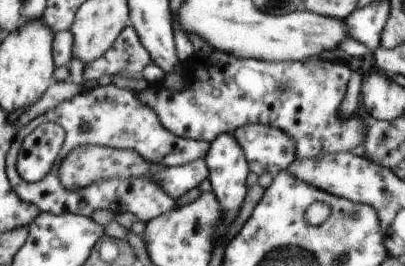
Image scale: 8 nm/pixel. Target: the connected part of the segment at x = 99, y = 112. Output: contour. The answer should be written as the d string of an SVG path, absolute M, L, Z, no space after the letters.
M111 83L107 86L88 85L73 97L63 99L52 110L33 118L18 130L16 140L25 139L39 124L47 121L60 125L64 131L64 142L56 162L65 159L78 147L97 146L116 150L130 149L149 165L160 165L167 169L203 159L210 146L204 141L174 136L161 126L154 110L139 100L137 92L115 88Z

